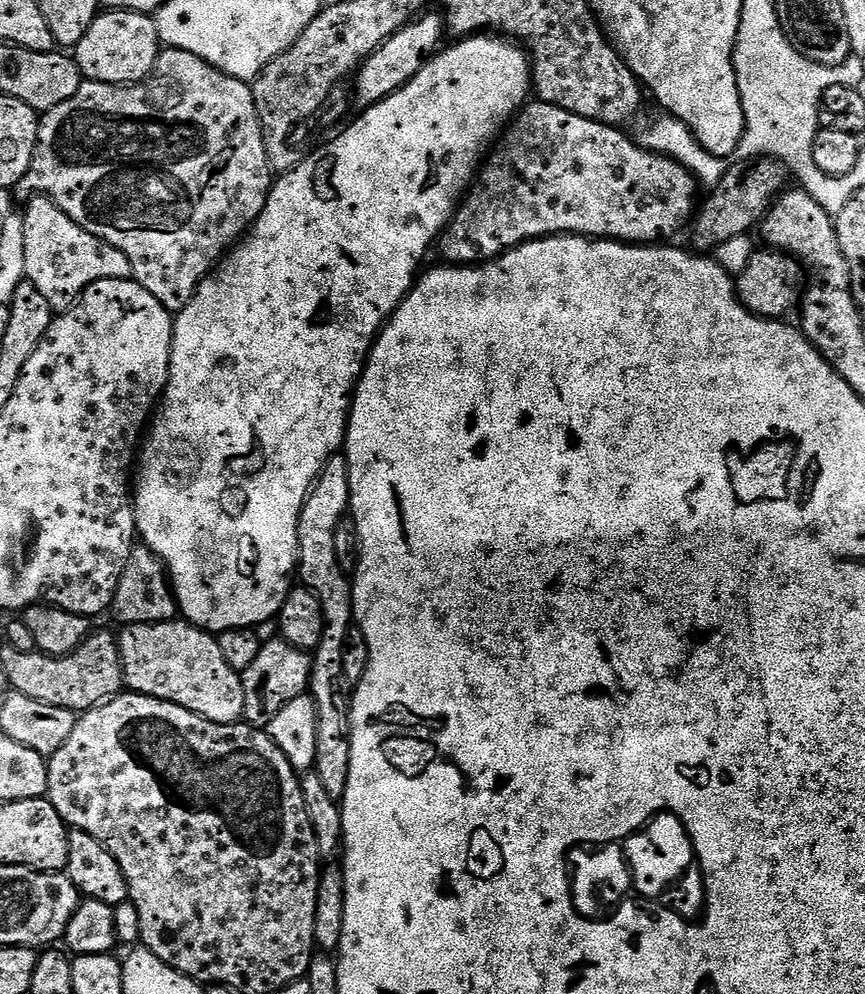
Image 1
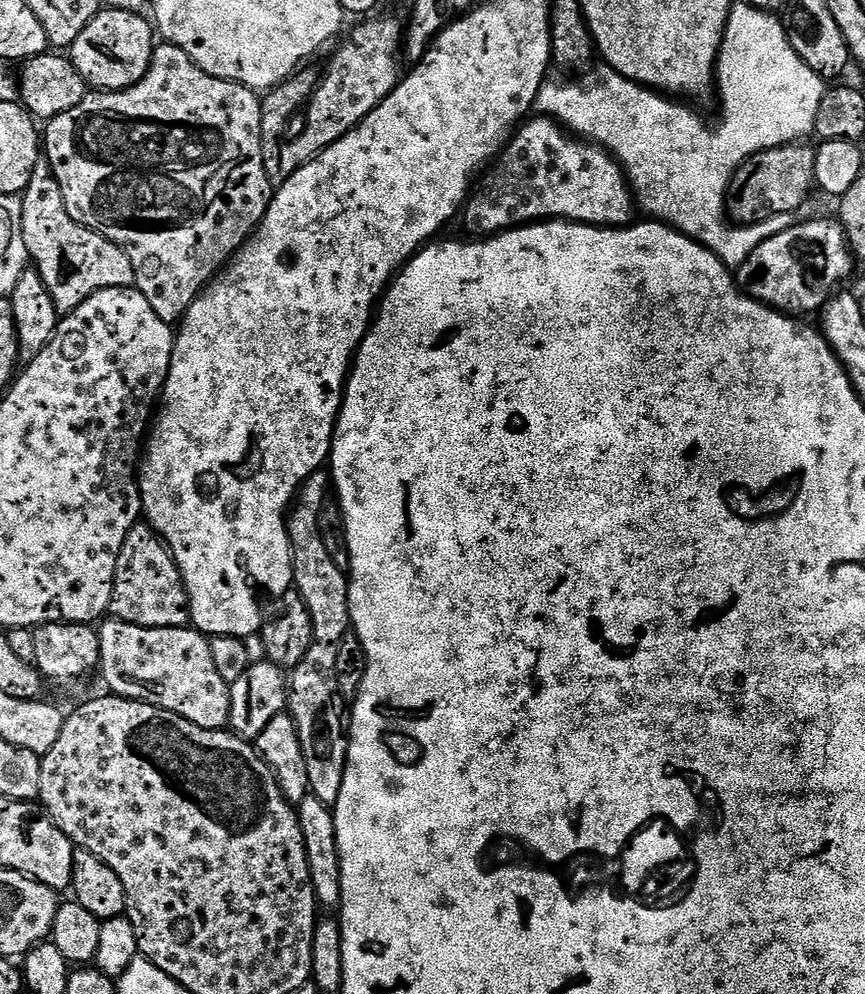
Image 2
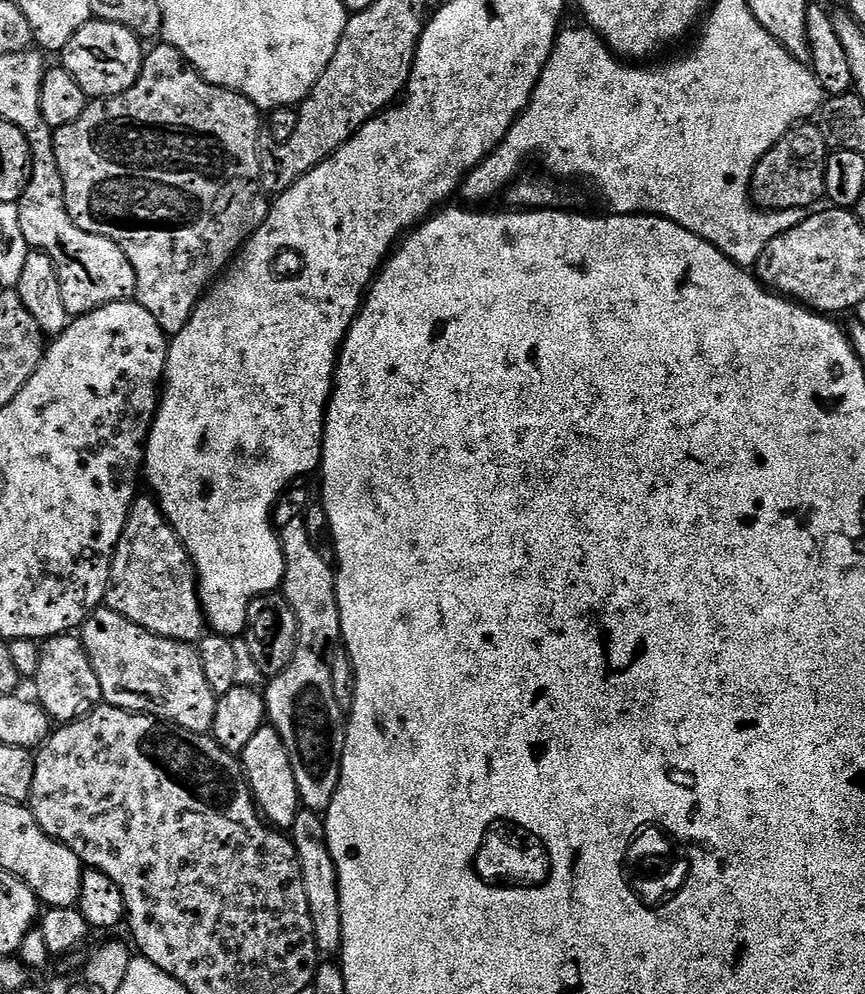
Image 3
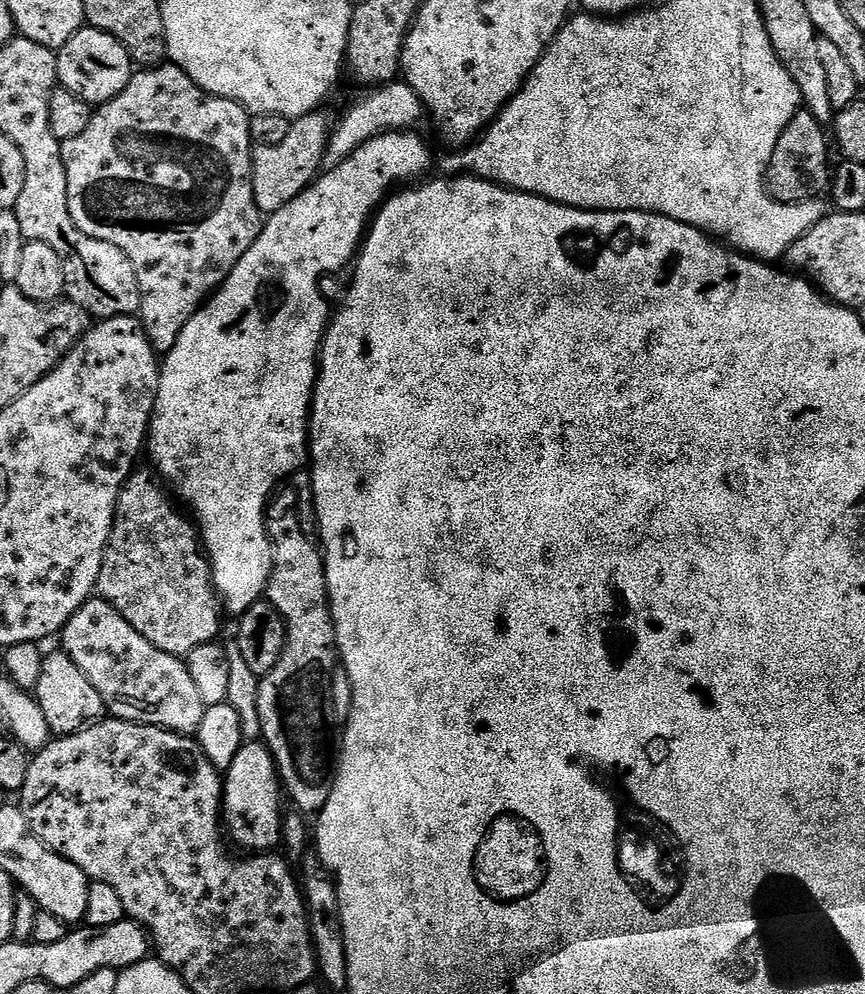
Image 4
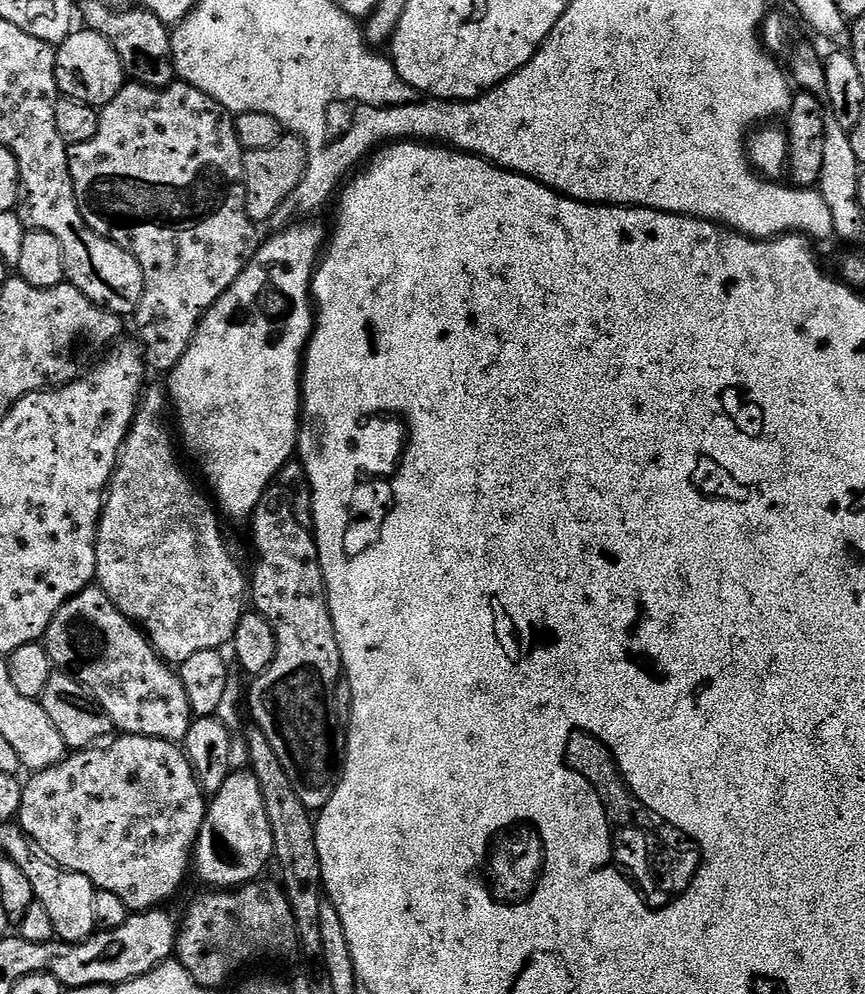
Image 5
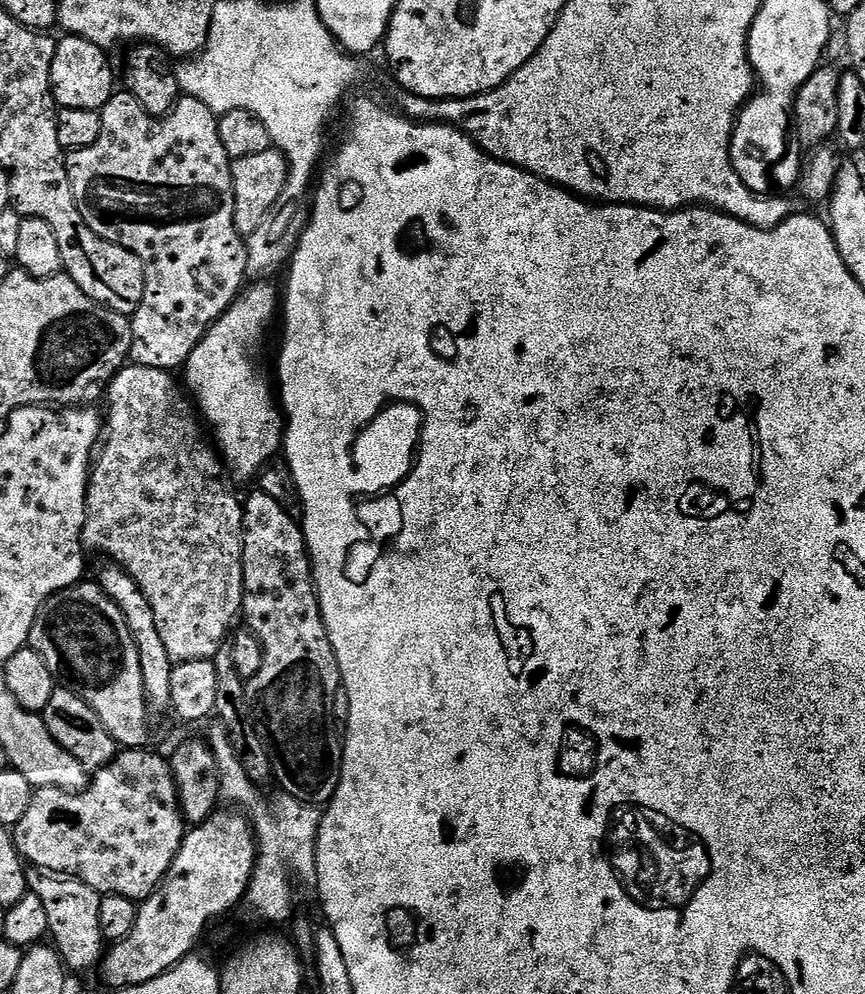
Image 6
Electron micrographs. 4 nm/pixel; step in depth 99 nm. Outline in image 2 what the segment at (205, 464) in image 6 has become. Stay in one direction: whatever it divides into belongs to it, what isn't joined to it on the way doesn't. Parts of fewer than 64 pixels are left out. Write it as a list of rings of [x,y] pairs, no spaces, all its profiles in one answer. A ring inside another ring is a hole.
[[[137,522],[130,534],[126,534],[126,542],[122,542],[122,554],[118,554],[118,566],[114,574],[110,612],[117,620],[147,628],[182,628],[189,623],[188,591],[184,588],[182,574],[164,539],[147,522]]]

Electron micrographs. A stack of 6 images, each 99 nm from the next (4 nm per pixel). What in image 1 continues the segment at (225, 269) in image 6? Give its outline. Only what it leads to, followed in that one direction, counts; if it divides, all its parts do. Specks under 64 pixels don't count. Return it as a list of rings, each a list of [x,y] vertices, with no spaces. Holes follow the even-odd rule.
[[[165,47],[156,62],[156,69],[147,80],[129,85],[84,80],[74,98],[62,102],[62,106],[54,106],[49,112],[40,116],[38,142],[34,146],[30,170],[20,179],[18,196],[20,192],[19,199],[24,202],[31,200],[34,194],[49,196],[68,217],[78,222],[78,226],[82,226],[110,246],[122,250],[122,254],[130,258],[131,279],[146,290],[150,290],[150,294],[154,294],[154,298],[158,298],[158,302],[162,302],[162,306],[166,306],[168,312],[175,314],[192,301],[196,287],[255,224],[266,206],[268,191],[273,183],[274,169],[268,162],[251,83],[210,66],[202,58],[198,58],[198,54]]]

